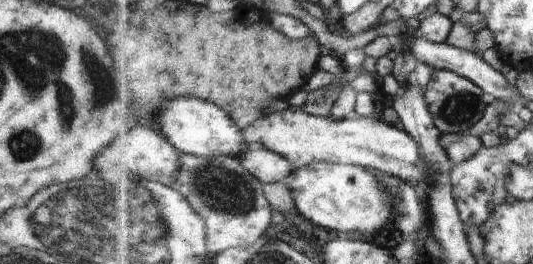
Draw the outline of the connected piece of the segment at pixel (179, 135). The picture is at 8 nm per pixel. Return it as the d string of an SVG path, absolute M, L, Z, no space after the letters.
M177 98L168 104L163 113L159 113L157 122L159 122L159 130L181 154L209 157L210 160L223 156L241 158L252 147L247 143L245 130L231 118L231 114L225 108L213 102L205 102L197 98Z

